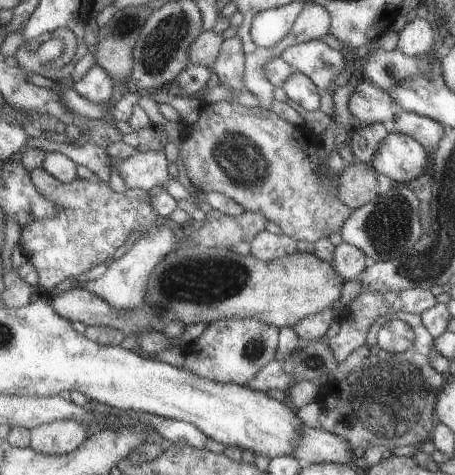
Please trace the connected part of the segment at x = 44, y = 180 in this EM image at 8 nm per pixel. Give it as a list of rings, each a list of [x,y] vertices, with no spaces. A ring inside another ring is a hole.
[[[43,167],[31,173],[36,189],[60,211],[57,218],[38,220],[23,228],[19,242],[38,273],[39,285],[47,290],[68,277],[87,273],[95,265],[109,264],[113,253],[127,243],[133,232],[150,232],[159,221],[151,201],[129,191],[116,193],[107,182],[99,179],[61,182]]]

